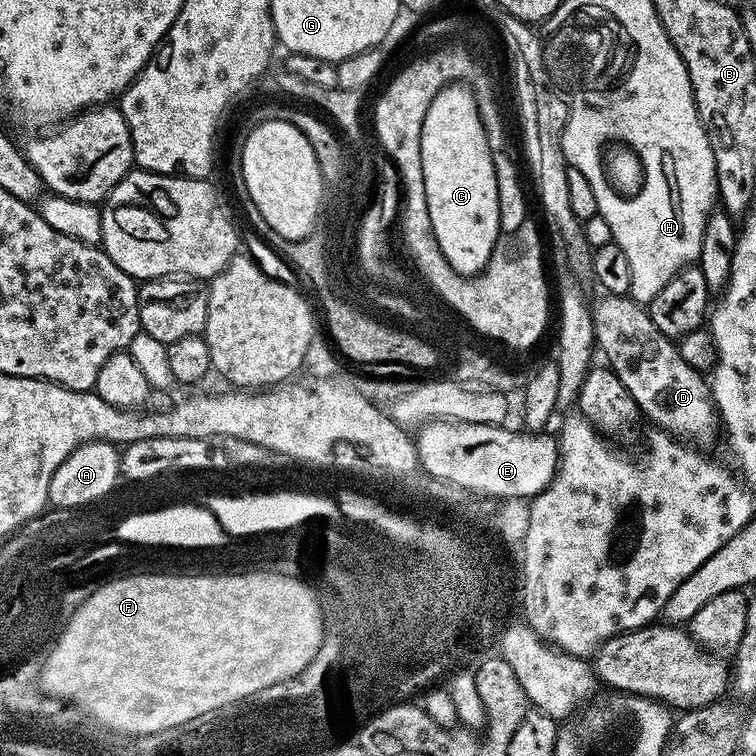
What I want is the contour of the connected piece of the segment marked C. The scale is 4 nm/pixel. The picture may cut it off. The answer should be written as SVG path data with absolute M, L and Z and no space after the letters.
M453 82L447 88L436 93L430 102L430 110L426 110L426 118L419 121L418 124L418 147L422 150L422 162L418 167L422 170L422 178L426 182L426 206L430 206L430 226L432 227L432 236L438 242L438 246L444 255L444 261L448 266L462 277L473 277L479 275L485 266L490 262L492 251L497 240L500 239L502 233L500 230L500 207L498 206L498 182L496 181L496 171L494 170L494 162L490 154L490 146L486 138L486 130L484 123L480 117L480 111L476 105L476 95L472 89L463 82Z

